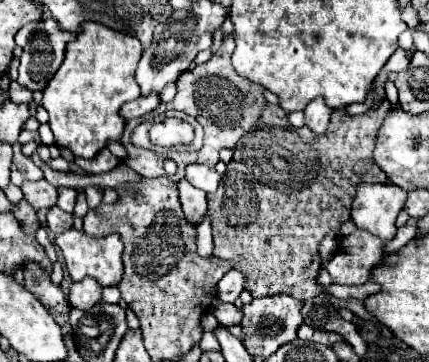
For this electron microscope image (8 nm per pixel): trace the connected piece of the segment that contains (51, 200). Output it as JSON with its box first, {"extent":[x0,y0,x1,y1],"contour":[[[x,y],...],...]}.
{"extent":[21,180,57,212],"contour":[[[47,180],[39,182],[23,182],[21,184],[23,198],[39,212],[39,210],[49,210],[57,202],[57,188],[51,186]]]}

